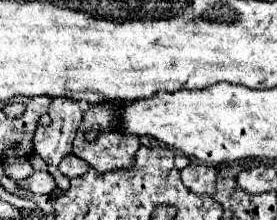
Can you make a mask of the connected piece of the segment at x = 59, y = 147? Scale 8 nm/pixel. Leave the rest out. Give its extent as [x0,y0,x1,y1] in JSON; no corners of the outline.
[34,98,82,192]

